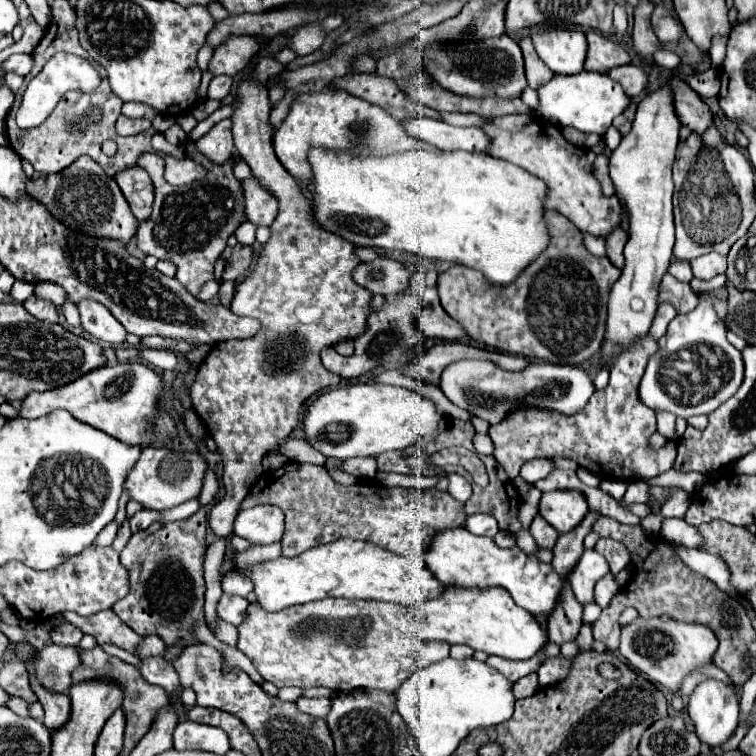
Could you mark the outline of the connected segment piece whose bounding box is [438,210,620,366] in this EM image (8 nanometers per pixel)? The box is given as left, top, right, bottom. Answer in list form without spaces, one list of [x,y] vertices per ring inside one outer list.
[[[546,210],[546,222],[550,232],[550,246],[540,254],[532,266],[528,266],[512,286],[506,288],[494,288],[480,278],[474,270],[468,270],[466,266],[450,266],[448,270],[438,274],[438,294],[442,308],[458,320],[470,338],[492,346],[500,352],[520,354],[526,358],[540,358],[552,364],[582,364],[584,360],[592,358],[602,344],[604,338],[604,316],[606,316],[606,302],[608,292],[612,284],[620,278],[620,270],[608,260],[592,256],[586,246],[582,232],[572,226],[562,214],[556,214],[554,210]]]

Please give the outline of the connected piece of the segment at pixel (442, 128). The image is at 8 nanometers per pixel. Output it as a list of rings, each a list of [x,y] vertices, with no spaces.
[[[416,118],[406,122],[406,132],[416,136],[438,150],[468,150],[468,152],[488,152],[490,136],[482,128],[456,128],[442,120]]]

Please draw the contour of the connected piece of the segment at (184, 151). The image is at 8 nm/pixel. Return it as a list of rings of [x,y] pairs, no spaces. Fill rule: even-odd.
[[[156,134],[152,138],[154,152],[142,154],[140,156],[140,166],[150,174],[154,188],[156,188],[156,200],[154,200],[154,210],[152,216],[144,222],[140,222],[136,238],[138,238],[138,248],[144,254],[152,254],[158,260],[170,260],[178,266],[176,278],[180,284],[190,290],[190,294],[198,296],[200,288],[204,282],[214,278],[214,264],[220,258],[222,250],[226,248],[226,240],[234,234],[234,230],[246,222],[244,218],[244,192],[242,184],[236,180],[232,168],[240,160],[240,156],[224,162],[224,166],[212,166],[198,150],[196,146],[184,144],[182,146],[172,146],[164,140],[162,134]],[[162,154],[170,154],[174,158],[188,156],[192,160],[200,160],[202,166],[206,166],[206,176],[186,184],[186,186],[172,186],[164,182],[162,172],[164,172],[164,160]]]

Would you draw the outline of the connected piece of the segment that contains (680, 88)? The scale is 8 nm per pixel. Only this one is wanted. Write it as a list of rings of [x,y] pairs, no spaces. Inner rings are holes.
[[[676,76],[670,78],[670,86],[674,90],[674,108],[680,118],[680,122],[690,128],[694,134],[704,134],[712,124],[714,116],[710,108],[702,102],[702,98],[684,82],[680,82]]]

